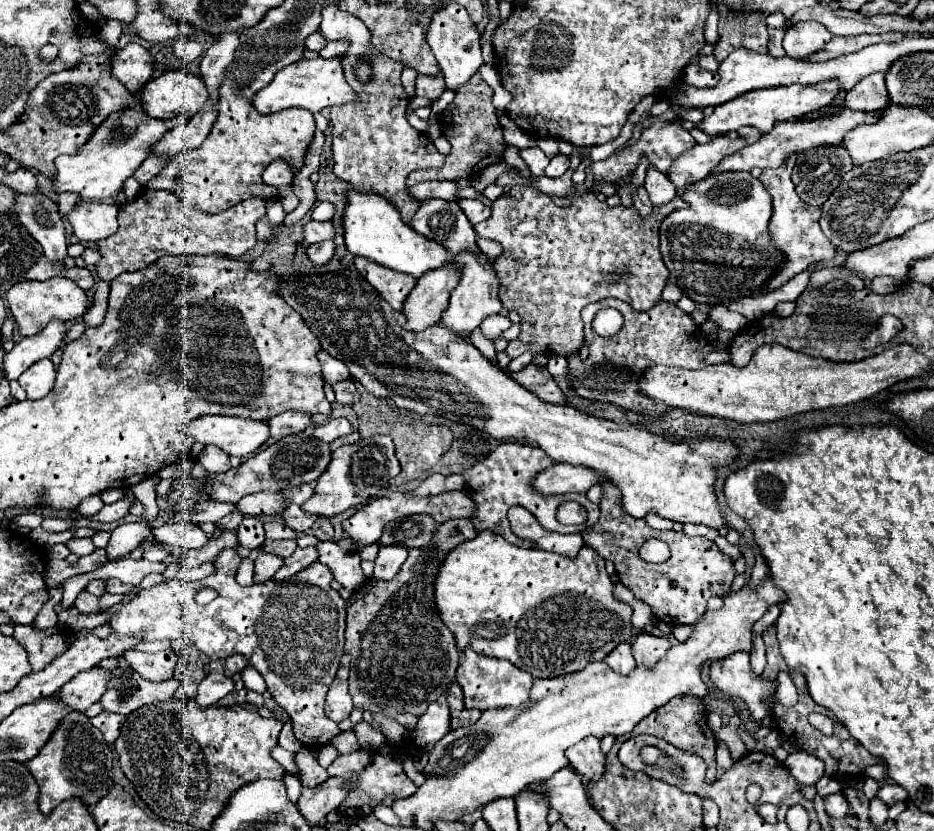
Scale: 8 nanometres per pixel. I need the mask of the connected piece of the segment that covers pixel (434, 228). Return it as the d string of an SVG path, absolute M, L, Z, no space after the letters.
M455 200L421 202L411 220L411 228L429 240L441 242L451 254L459 254L461 250L477 250L477 232Z

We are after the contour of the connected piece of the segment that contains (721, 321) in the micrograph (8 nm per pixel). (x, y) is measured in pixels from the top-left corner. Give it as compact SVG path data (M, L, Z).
M713 306L713 312L711 312L711 322L717 322L723 330L729 330L733 334L739 334L749 322L745 316L737 314L737 312L729 312L725 306Z

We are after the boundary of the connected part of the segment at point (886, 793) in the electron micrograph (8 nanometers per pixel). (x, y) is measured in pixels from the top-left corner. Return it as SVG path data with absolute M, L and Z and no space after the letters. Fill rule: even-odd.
M883 784L879 788L879 792L877 792L877 798L881 798L885 804L893 806L897 802L907 800L907 790L901 788L901 786L897 786L897 784Z

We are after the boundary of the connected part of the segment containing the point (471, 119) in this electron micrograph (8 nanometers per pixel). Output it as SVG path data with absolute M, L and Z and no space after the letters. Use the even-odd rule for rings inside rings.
M473 74L473 78L465 86L461 86L461 90L457 90L453 102L437 116L441 124L441 132L451 144L451 152L445 156L445 164L441 166L441 170L411 172L407 178L407 186L415 186L427 180L473 178L483 168L499 164L503 160L501 154L505 150L505 140L503 140L503 130L495 116L495 108L491 104L491 96L493 96L493 90L481 80L479 74Z

